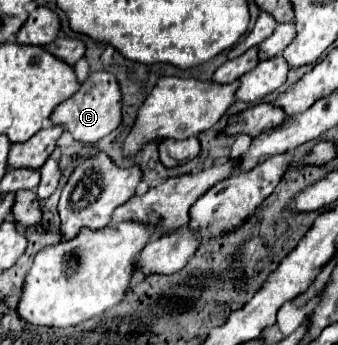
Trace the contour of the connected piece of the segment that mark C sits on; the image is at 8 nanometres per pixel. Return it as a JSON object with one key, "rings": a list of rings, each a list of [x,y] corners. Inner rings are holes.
{"rings":[[[104,70],[90,72],[88,78],[80,84],[80,90],[72,98],[68,98],[64,104],[56,106],[56,112],[52,112],[50,122],[70,132],[76,142],[94,144],[118,128],[120,116],[122,116],[120,106],[122,106],[122,96],[120,96],[118,82],[114,78],[108,78]]]}

